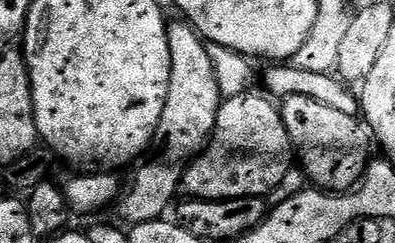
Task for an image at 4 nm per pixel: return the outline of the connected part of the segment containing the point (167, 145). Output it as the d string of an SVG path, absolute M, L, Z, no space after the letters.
M171 22L166 29L170 50L170 84L168 97L164 101L164 113L160 113L154 139L144 158L133 168L134 184L127 191L125 188L117 204L119 213L130 225L161 219L167 214L170 202L171 207L175 202L174 194L182 187L182 176L187 167L202 154L209 143L218 110L224 102L218 84L218 70L214 68L207 40L189 22L181 22Z

